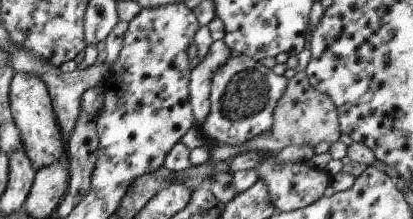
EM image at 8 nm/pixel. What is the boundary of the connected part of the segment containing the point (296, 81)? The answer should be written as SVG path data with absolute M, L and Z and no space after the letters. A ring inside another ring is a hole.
M297 71L288 80L286 90L282 98L277 102L273 110L273 123L268 132L259 134L242 144L246 151L281 151L290 145L310 145L313 149L319 142L327 142L331 145L338 141L341 134L339 116L336 105L328 95L319 93L312 88L305 71Z

